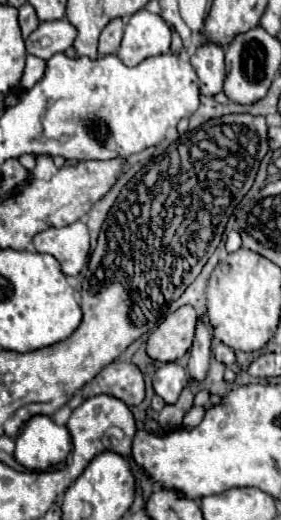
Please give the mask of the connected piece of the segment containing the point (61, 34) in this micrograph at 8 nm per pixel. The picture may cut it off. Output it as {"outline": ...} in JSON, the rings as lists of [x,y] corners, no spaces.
{"outline":[[[67,18],[41,22],[39,28],[25,40],[27,54],[49,60],[53,54],[65,52],[75,42],[75,36],[77,30]]]}

